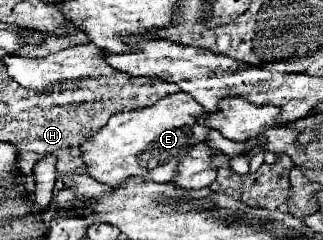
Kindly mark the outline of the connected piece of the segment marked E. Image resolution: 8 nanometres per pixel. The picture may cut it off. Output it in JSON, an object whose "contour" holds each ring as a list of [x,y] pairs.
{"contour":[[[186,92],[170,94],[146,108],[114,114],[94,138],[80,144],[88,174],[112,188],[122,186],[128,178],[170,182],[176,176],[176,162],[180,162],[196,142],[206,140],[212,132],[208,126],[200,126],[196,122],[200,114],[206,114],[206,110],[202,110],[202,106]]]}

